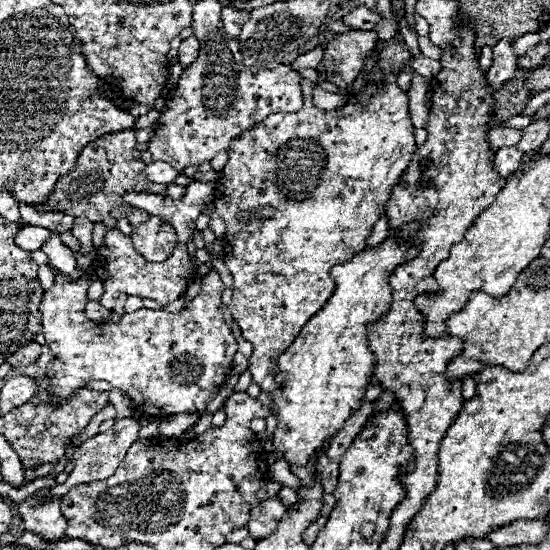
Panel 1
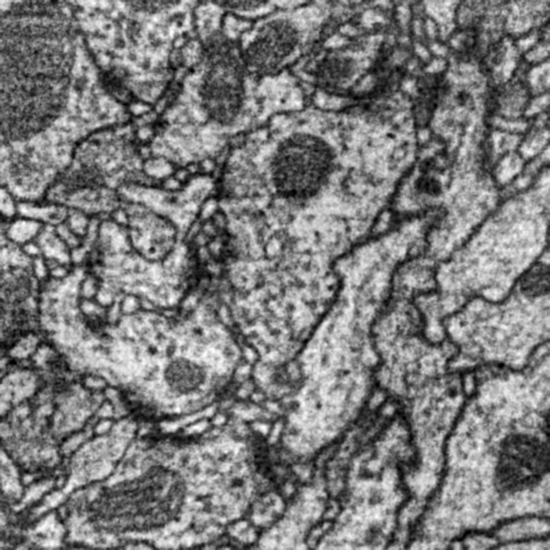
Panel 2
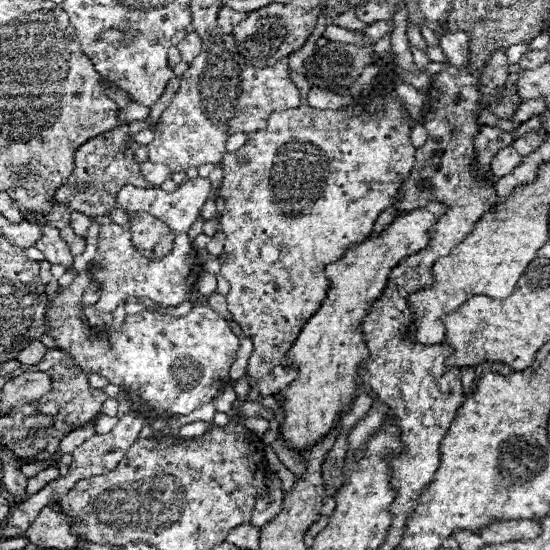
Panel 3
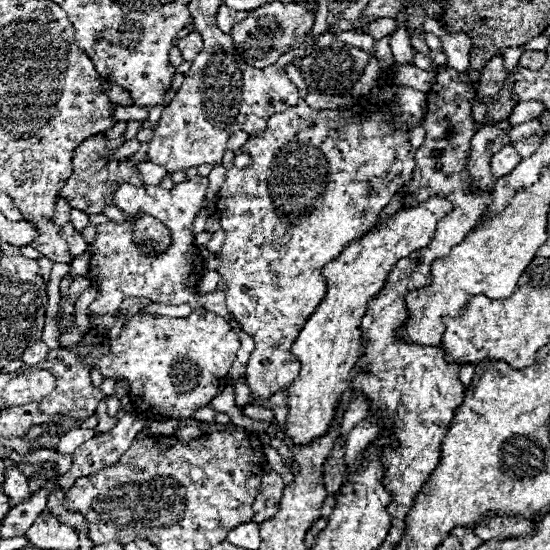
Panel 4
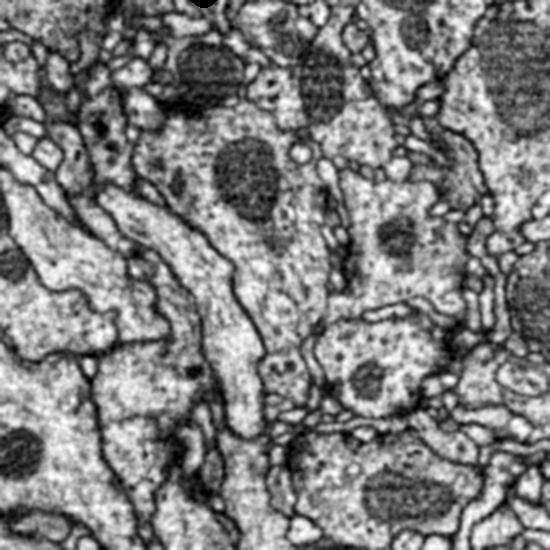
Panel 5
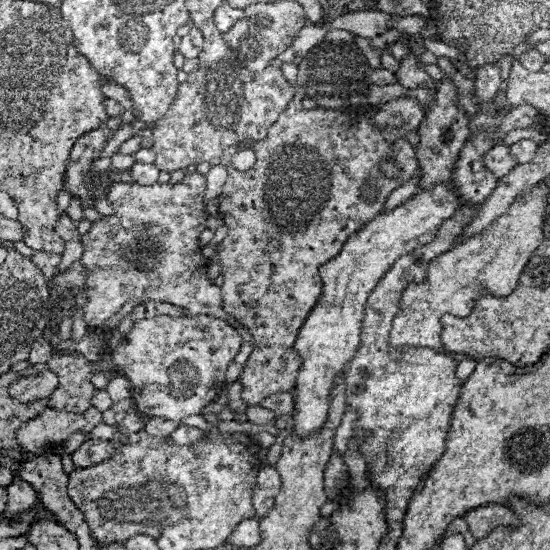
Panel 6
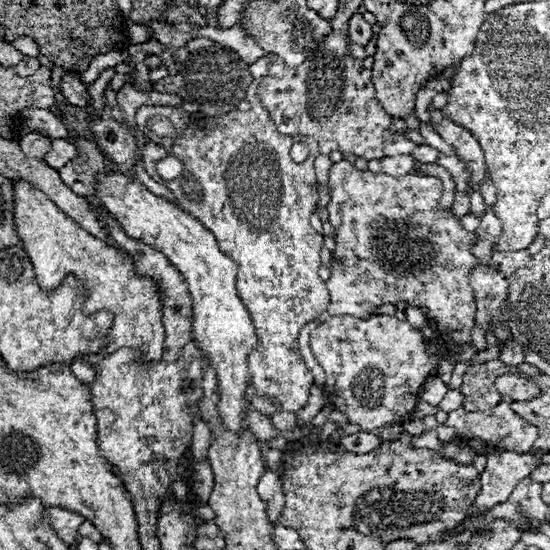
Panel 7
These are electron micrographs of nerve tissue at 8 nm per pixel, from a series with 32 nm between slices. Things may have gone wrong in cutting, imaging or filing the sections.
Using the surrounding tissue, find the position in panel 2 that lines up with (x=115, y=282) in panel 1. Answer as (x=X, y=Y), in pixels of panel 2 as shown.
(x=112, y=279)

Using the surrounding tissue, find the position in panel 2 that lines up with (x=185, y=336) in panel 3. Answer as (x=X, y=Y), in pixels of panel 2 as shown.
(x=184, y=343)

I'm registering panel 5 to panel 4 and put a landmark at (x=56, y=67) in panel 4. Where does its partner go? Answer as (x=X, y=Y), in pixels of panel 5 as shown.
(x=491, y=68)

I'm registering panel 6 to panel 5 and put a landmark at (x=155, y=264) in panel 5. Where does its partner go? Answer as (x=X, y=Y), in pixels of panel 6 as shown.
(x=400, y=270)

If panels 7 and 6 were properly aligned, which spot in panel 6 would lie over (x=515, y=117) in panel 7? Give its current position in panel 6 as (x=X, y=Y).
(x=34, y=116)

